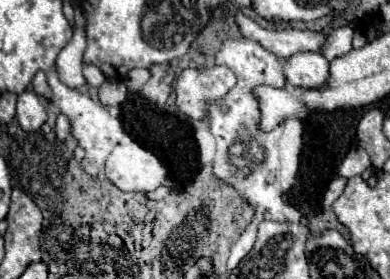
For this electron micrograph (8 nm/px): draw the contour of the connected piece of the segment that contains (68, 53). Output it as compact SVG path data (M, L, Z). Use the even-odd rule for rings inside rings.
M77 27L71 43L59 53L57 65L55 65L55 69L61 75L61 81L67 87L83 87L85 85L85 77L81 73L83 53L85 53L85 31Z

